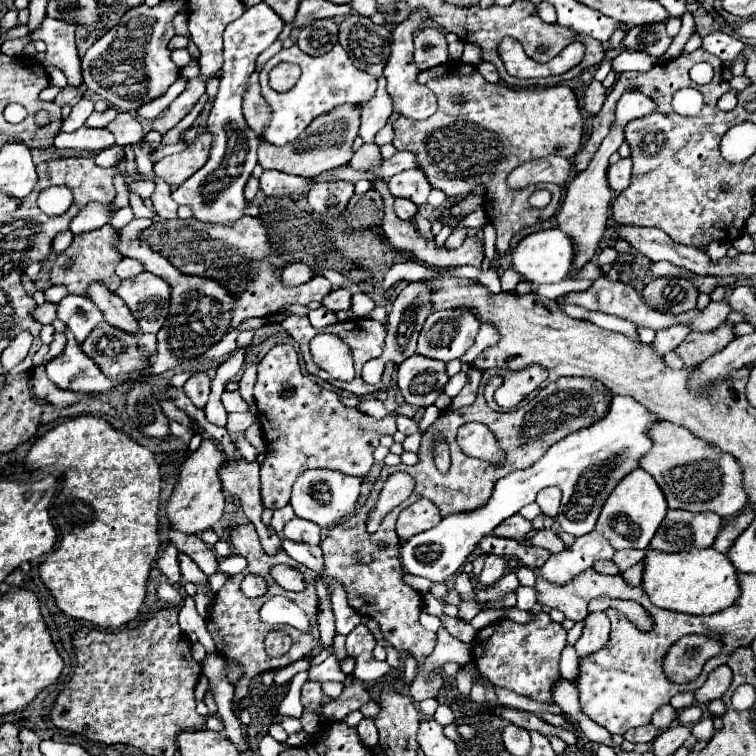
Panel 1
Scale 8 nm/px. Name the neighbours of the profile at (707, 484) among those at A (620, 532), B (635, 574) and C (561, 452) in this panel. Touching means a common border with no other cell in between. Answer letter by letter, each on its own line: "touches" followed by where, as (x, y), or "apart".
A: touches (657, 485)
B: apart
C: touches (652, 443)

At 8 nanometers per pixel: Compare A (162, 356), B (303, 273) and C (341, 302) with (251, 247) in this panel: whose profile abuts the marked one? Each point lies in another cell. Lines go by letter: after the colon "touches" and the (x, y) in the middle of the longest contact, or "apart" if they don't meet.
A: touches (188, 273)
B: touches (288, 285)
C: touches (327, 295)

